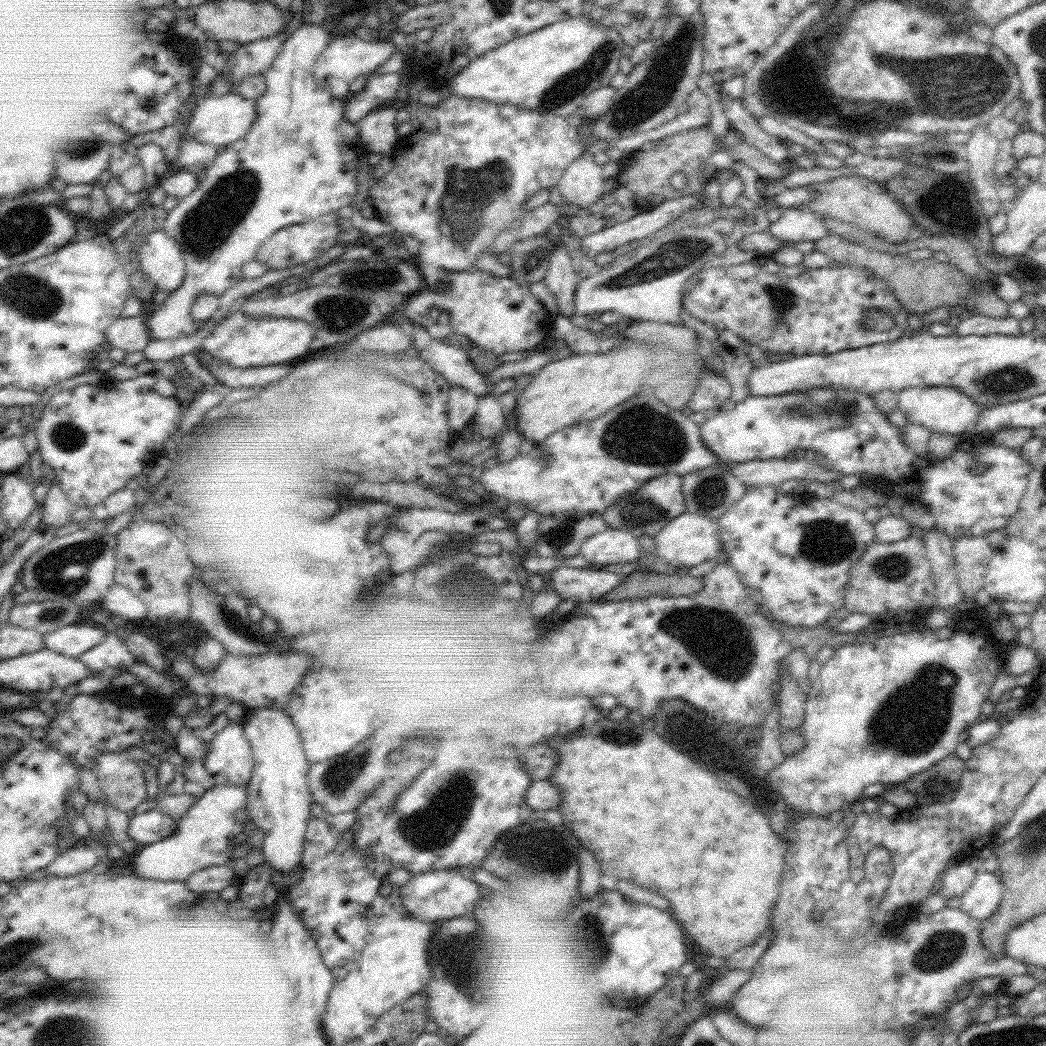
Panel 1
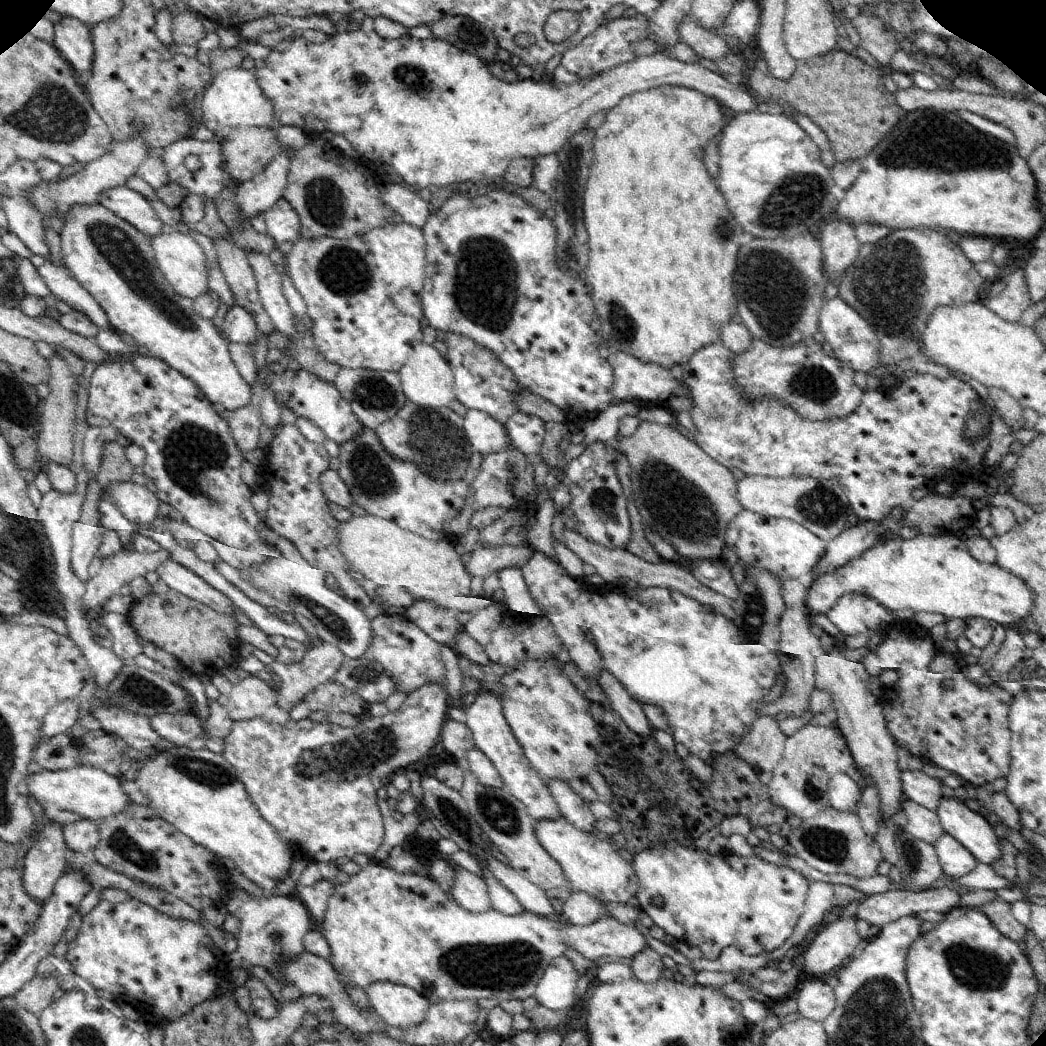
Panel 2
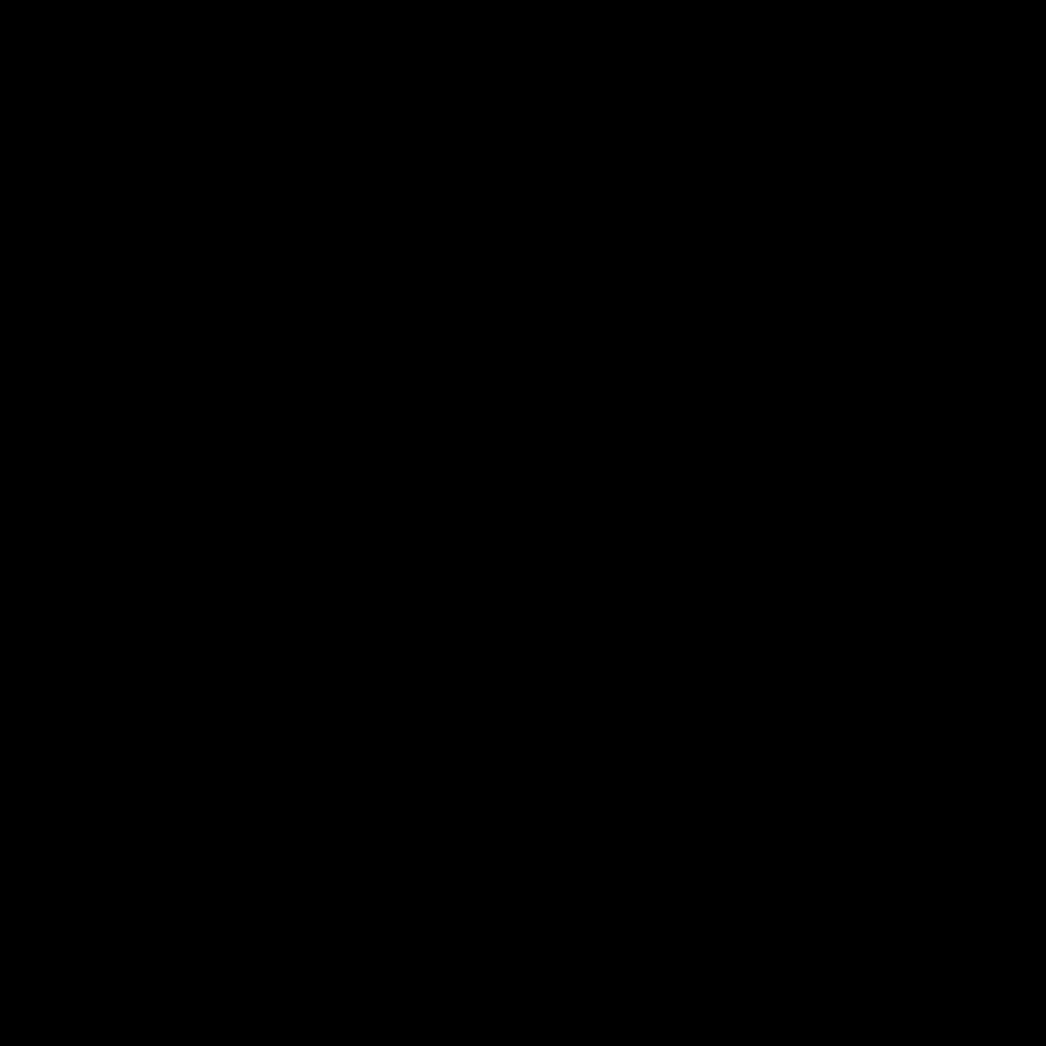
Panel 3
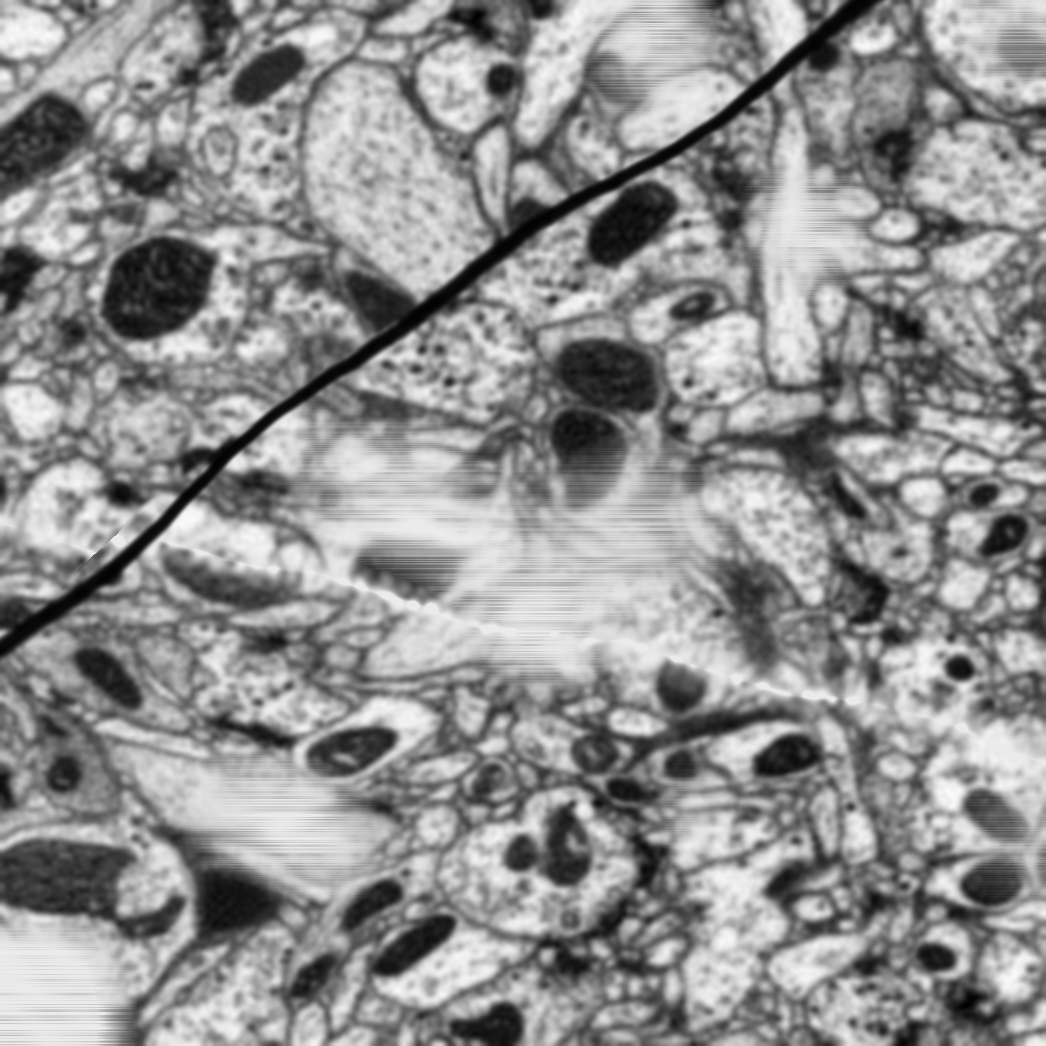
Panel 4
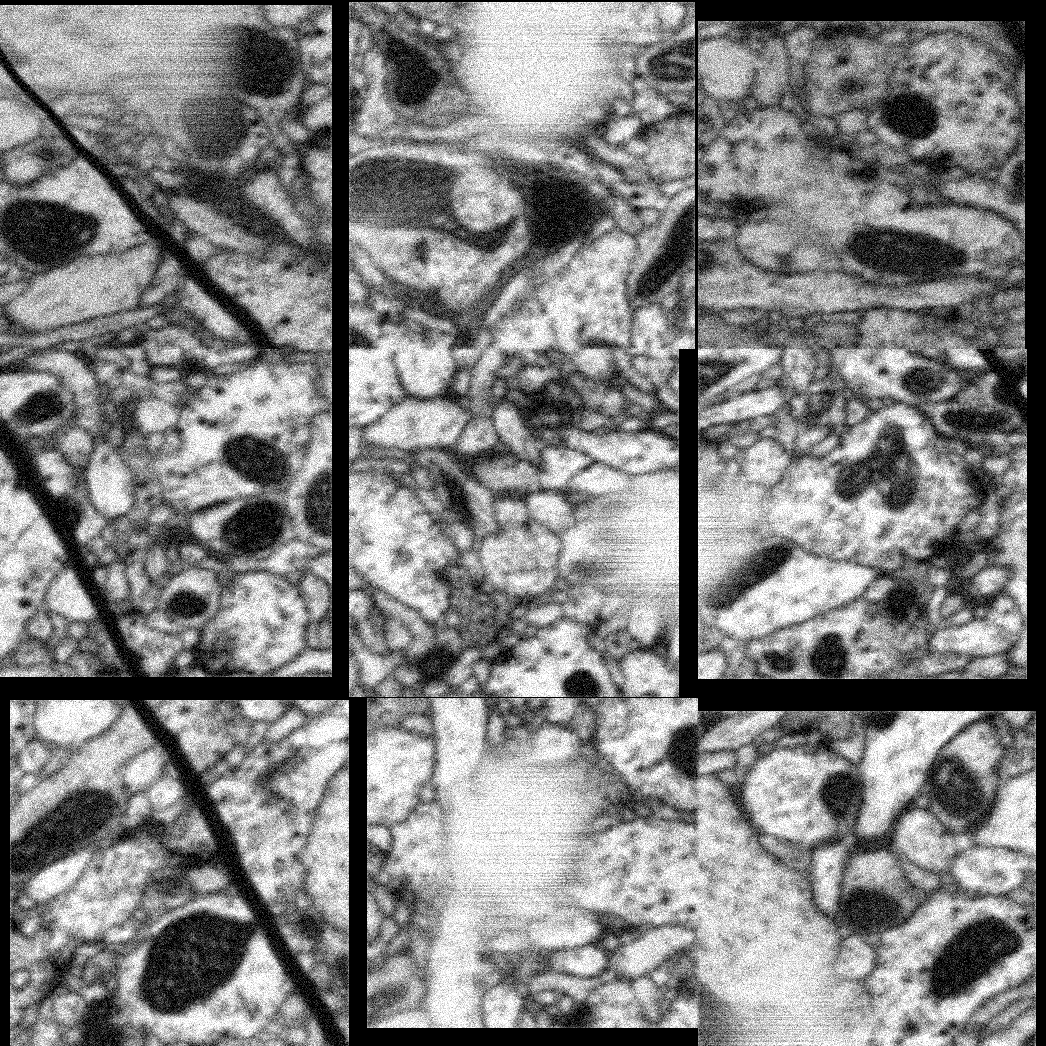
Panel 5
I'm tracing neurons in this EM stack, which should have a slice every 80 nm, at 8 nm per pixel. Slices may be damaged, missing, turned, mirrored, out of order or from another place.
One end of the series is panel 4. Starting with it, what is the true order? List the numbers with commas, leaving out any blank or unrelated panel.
4, 5, 1, 2

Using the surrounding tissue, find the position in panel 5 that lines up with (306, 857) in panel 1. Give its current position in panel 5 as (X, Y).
(441, 912)

